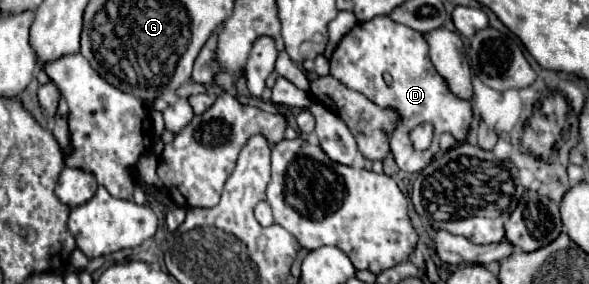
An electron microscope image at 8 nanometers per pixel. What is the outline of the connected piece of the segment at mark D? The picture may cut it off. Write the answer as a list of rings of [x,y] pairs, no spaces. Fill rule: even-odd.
[[[378,16],[368,22],[358,22],[336,46],[330,58],[330,76],[346,84],[348,88],[364,94],[378,106],[394,108],[400,112],[400,124],[396,126],[390,138],[390,150],[400,170],[404,172],[420,172],[432,156],[440,150],[438,140],[440,134],[450,132],[458,142],[464,142],[468,136],[470,120],[472,120],[472,106],[470,102],[458,100],[446,88],[446,82],[436,72],[434,64],[428,58],[428,46],[420,40],[416,30],[402,26],[388,16]],[[388,72],[392,76],[392,86],[384,84],[382,74]],[[430,122],[434,126],[434,140],[432,146],[424,152],[416,152],[408,138],[408,132],[422,124]]]

